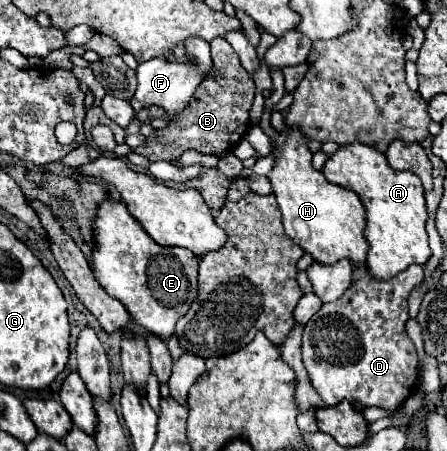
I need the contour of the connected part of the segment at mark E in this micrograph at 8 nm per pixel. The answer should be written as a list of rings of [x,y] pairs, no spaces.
[[[105,200],[97,212],[93,274],[109,296],[123,302],[139,326],[159,338],[169,338],[175,322],[195,302],[199,260],[191,250],[157,244],[121,202]]]

